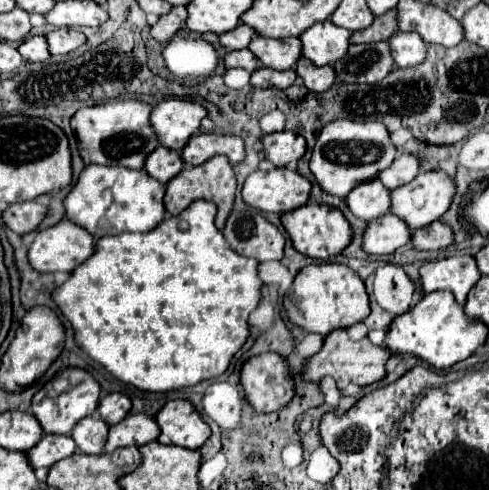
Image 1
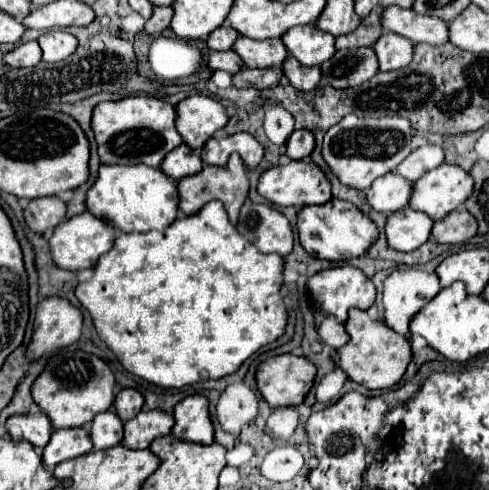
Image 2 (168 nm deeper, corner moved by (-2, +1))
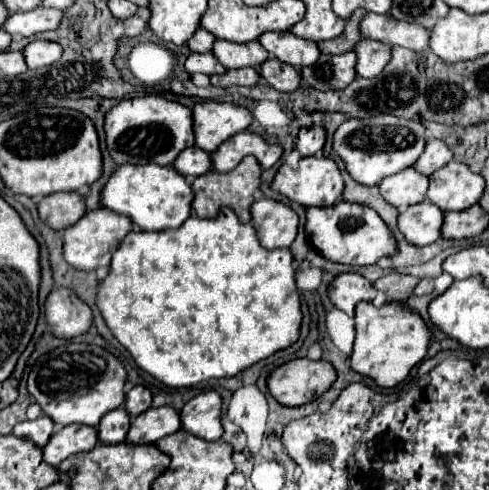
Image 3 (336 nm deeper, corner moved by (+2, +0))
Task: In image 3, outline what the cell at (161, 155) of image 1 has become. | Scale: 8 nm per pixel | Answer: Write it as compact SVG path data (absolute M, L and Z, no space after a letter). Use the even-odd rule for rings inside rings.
M187 148L179 154L179 160L175 160L175 170L181 172L183 176L187 176L189 180L197 178L197 176L203 176L207 174L211 168L213 168L213 162L211 162L211 154L209 152L203 152L201 148Z

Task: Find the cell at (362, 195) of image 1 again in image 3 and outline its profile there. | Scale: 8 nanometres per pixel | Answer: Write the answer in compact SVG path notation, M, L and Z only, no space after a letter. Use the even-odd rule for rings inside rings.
M405 168L403 172L397 172L395 176L389 176L379 184L383 198L395 208L407 208L411 204L427 200L427 188L429 178L415 168Z

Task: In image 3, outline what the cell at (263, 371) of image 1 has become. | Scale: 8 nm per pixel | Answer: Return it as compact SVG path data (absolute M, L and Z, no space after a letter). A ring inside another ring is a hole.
M295 358L279 368L275 368L267 380L267 386L271 390L271 396L281 404L281 406L297 406L297 404L309 404L315 398L319 398L323 392L327 392L331 388L331 384L335 382L337 372L333 368L333 364L319 360L313 362L309 358Z

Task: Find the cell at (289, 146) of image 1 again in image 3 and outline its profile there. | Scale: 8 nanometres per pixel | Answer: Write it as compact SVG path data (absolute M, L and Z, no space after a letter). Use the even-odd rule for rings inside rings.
M307 126L301 128L299 136L297 136L297 150L301 152L301 156L313 156L317 154L323 146L325 146L325 128L323 126Z

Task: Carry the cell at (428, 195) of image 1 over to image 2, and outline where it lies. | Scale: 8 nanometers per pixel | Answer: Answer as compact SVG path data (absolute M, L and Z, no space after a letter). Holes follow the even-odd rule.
M441 163L439 167L427 171L419 181L415 181L409 207L427 213L433 221L439 221L463 205L471 191L471 177L461 167Z

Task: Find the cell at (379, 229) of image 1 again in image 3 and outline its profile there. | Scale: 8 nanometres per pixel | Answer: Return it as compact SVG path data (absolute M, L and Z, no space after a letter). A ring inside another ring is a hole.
M421 202L399 216L399 230L411 244L431 244L441 236L443 226L443 210L435 208L431 202Z

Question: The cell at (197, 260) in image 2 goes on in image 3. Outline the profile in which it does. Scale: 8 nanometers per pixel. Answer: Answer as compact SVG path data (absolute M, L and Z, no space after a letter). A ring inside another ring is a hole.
M223 208L219 212L219 216L213 218L213 220L191 216L187 222L181 224L181 228L175 228L175 230L159 230L159 232L133 230L133 232L129 232L123 238L121 246L117 248L117 252L113 254L109 276L105 280L101 280L99 294L97 294L97 306L99 306L101 314L103 314L109 330L113 332L113 336L131 352L135 362L145 372L149 372L151 376L155 376L157 380L161 380L163 384L167 384L171 388L185 388L185 386L199 384L203 380L235 376L235 374L247 370L249 366L257 364L259 360L265 360L265 358L273 356L275 352L285 350L287 346L295 344L297 338L299 338L301 320L303 320L299 290L295 286L295 268L293 268L291 250L289 248L275 248L275 250L263 248L259 244L257 230L255 230L253 222L247 222L247 224L241 222L231 208Z

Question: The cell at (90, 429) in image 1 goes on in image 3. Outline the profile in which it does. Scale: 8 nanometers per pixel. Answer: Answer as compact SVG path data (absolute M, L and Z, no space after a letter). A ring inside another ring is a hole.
M123 406L115 408L115 410L107 412L107 416L103 416L103 420L99 422L99 426L97 426L99 440L103 444L119 444L125 440L129 426L131 426L129 412Z

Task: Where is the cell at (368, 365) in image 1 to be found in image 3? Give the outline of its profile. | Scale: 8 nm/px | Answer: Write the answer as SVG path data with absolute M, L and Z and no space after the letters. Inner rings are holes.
M359 302L355 308L355 322L357 336L351 354L351 368L373 378L381 388L393 388L405 380L411 368L427 356L431 330L413 308L399 302L389 302L381 308L375 308L371 302Z

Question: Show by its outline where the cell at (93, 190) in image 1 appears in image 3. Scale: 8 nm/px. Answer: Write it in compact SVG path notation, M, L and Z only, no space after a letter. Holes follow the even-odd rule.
M123 164L109 178L103 190L103 206L125 214L141 230L165 230L179 228L191 216L193 188L183 174L173 166L159 164Z

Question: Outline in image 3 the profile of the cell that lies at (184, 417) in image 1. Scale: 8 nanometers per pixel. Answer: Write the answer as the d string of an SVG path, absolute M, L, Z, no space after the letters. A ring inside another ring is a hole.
M213 390L201 392L189 400L181 410L183 430L203 440L219 440L223 434L221 426L221 396Z

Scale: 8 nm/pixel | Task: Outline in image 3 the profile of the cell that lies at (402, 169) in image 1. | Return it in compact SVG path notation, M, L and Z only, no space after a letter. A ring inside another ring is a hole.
M431 138L431 140L427 142L427 148L425 148L423 156L415 162L415 170L425 172L427 176L431 176L435 170L439 170L441 166L445 166L445 164L451 162L451 160L453 160L453 152L451 152L451 148L447 146L447 142Z

